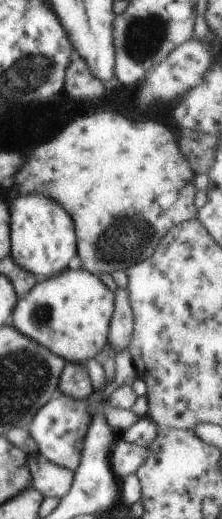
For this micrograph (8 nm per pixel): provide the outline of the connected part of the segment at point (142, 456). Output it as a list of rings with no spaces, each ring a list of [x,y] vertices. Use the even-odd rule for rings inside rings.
[[[118,438],[110,456],[110,463],[114,474],[122,481],[129,474],[136,471],[144,464],[144,461],[150,456],[149,447],[129,443]]]

